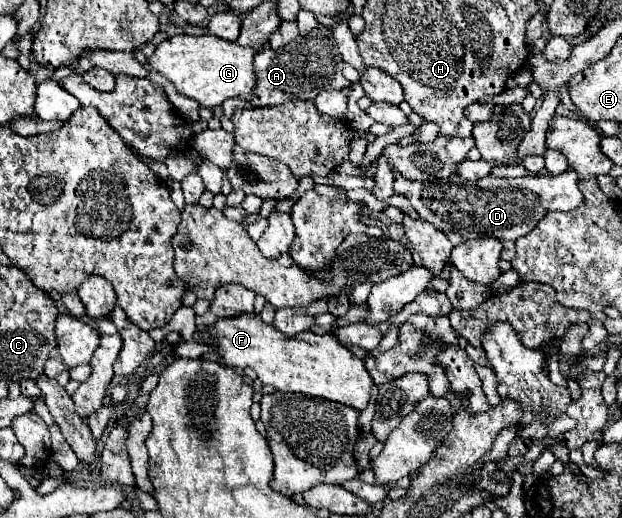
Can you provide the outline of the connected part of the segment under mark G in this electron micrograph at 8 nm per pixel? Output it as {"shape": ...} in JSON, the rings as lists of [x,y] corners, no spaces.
{"shape":[[[174,34],[174,38],[166,38],[158,44],[156,52],[148,58],[148,66],[168,78],[180,94],[196,100],[202,108],[214,108],[226,98],[240,96],[242,100],[250,100],[248,92],[254,88],[252,60],[254,48],[250,46],[240,46],[212,34]]]}

